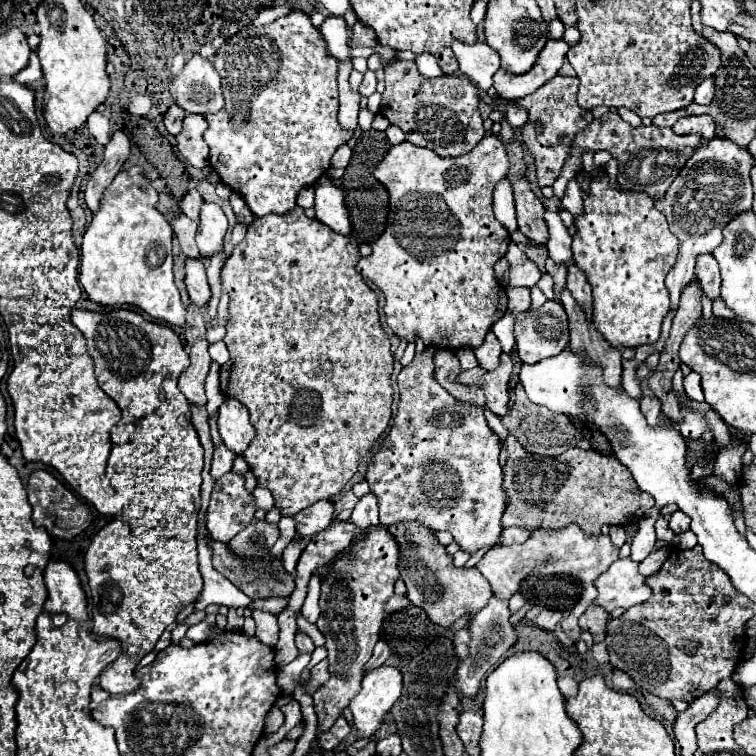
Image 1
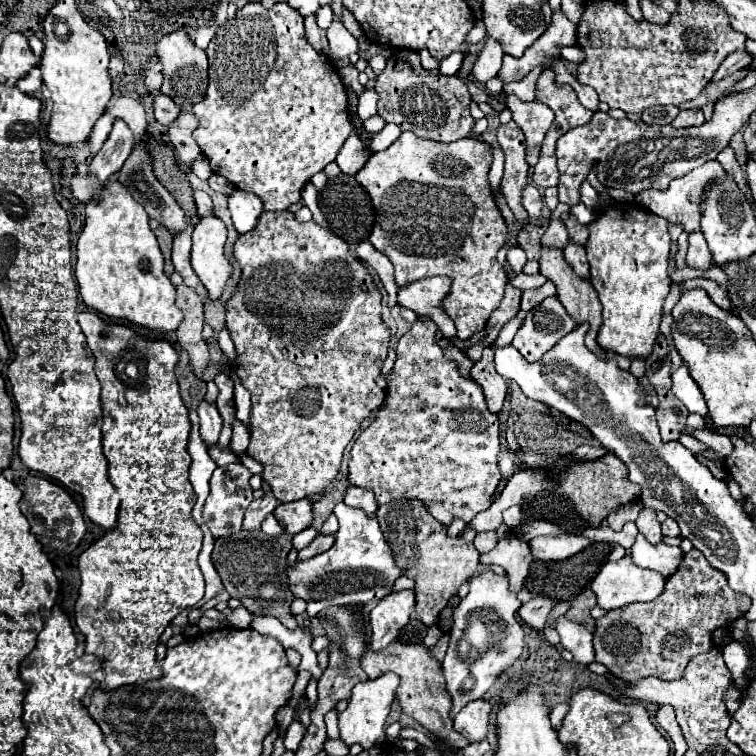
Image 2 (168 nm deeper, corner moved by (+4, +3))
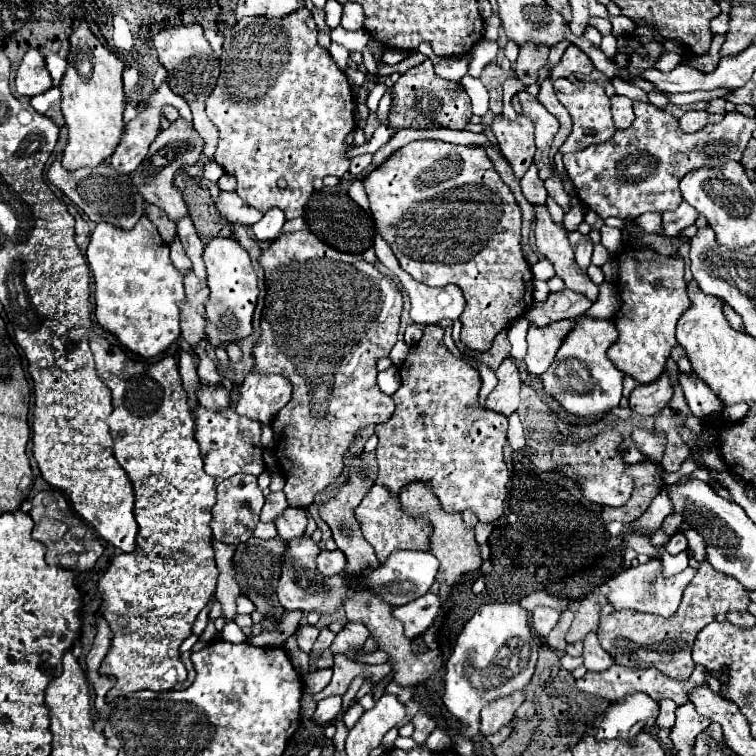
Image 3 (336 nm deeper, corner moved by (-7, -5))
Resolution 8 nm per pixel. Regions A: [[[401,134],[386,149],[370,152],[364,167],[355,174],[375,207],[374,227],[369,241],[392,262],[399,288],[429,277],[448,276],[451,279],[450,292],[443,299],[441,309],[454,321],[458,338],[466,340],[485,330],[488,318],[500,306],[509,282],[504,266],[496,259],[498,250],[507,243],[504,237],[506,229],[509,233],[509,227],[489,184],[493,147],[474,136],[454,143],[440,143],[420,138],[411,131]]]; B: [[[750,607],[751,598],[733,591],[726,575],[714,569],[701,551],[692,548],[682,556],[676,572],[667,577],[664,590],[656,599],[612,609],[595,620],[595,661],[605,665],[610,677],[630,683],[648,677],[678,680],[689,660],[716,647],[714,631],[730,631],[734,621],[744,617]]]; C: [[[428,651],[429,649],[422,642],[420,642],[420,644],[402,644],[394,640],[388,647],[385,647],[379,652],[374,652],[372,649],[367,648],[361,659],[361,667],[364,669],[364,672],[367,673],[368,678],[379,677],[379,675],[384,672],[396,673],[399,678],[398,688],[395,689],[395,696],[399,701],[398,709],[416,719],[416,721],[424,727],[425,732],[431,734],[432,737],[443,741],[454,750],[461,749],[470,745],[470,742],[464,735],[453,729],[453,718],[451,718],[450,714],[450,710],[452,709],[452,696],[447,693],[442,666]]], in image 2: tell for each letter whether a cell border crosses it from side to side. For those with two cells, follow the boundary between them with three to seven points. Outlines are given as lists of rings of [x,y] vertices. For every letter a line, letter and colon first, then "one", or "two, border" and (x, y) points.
A: one
B: one
C: one

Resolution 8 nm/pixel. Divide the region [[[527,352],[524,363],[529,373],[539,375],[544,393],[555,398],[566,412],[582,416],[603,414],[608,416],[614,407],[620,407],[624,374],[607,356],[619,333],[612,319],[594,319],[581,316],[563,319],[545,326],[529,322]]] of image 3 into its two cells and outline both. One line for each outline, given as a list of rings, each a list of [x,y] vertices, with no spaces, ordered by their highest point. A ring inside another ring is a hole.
[[[591,316],[576,318],[571,331],[555,353],[548,371],[540,375],[544,393],[555,398],[566,412],[582,416],[603,414],[608,416],[614,407],[620,407],[624,374],[607,356],[619,333],[612,319],[594,319]]]
[[[563,319],[545,326],[535,326],[535,323],[529,322],[526,337],[529,346],[524,357],[529,373],[540,376],[548,371],[565,335],[575,323],[576,319]]]

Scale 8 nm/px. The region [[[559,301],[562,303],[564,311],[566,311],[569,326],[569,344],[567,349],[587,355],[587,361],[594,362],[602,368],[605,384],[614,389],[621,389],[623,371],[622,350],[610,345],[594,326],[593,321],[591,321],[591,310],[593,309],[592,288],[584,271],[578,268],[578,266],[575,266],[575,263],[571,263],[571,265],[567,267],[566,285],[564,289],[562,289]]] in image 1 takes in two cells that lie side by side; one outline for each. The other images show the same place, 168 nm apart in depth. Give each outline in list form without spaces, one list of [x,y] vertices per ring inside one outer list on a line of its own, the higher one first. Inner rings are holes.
[[[571,263],[571,265],[567,267],[565,287],[570,290],[575,300],[579,301],[580,305],[582,305],[587,318],[591,319],[591,310],[593,309],[592,288],[584,271],[578,268],[578,266],[575,266],[575,263]]]
[[[568,288],[562,289],[559,301],[566,311],[569,326],[567,349],[587,355],[587,361],[594,362],[602,368],[605,384],[614,389],[621,389],[622,350],[610,345],[603,338]]]

